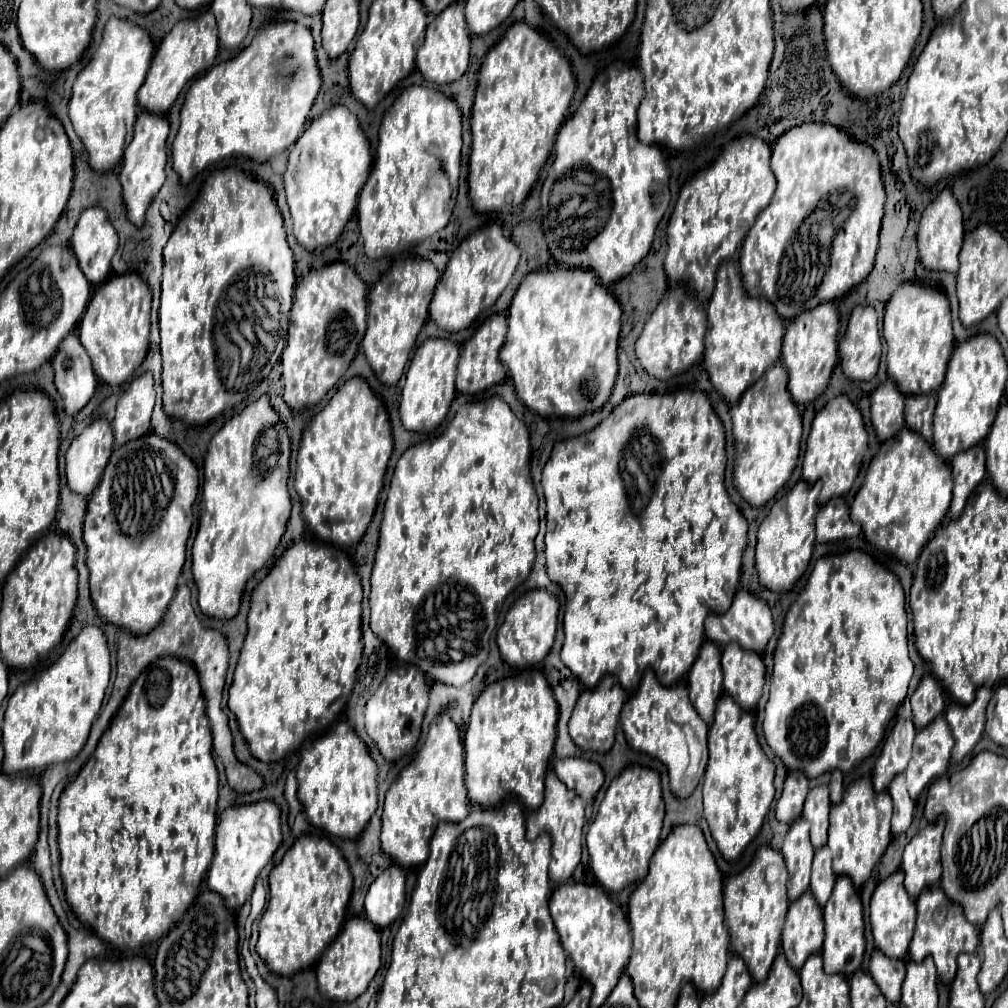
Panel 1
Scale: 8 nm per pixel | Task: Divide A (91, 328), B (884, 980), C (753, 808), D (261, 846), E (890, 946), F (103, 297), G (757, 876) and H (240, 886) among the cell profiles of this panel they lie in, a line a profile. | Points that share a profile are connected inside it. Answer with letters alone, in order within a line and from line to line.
A F
B
C
D H
E
G

